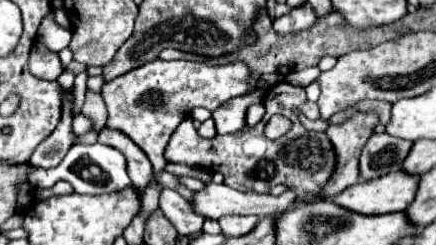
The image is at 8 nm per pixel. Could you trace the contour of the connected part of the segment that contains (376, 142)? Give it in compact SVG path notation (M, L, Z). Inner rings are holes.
M376 133L368 139L362 157L360 157L360 173L364 179L376 179L386 175L388 171L396 171L402 167L404 159L412 149L412 141L392 137L390 133Z

